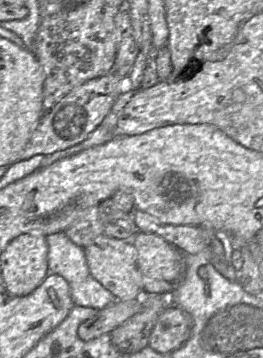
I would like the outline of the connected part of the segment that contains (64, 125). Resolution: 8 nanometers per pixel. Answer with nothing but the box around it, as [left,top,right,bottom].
[18,71,120,160]

